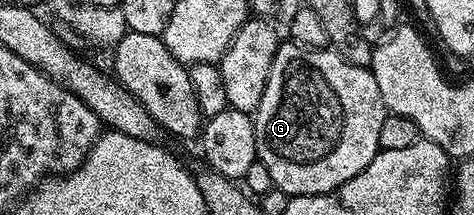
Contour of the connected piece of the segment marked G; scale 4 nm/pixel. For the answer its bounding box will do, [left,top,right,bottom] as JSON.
[252,41,386,197]

